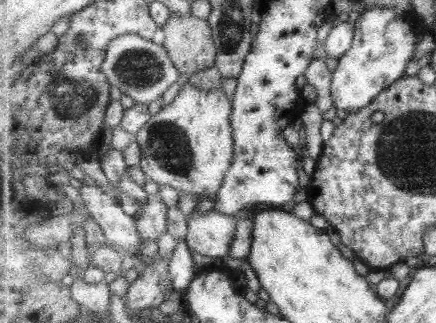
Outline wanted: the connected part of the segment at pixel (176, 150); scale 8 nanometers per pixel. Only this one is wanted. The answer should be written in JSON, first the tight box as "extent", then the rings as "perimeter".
{"extent":[136,82,235,200],"perimeter":[[[187,82],[171,103],[151,117],[136,135],[142,149],[142,170],[156,184],[171,186],[180,194],[216,200],[235,157],[232,126],[233,100],[221,89],[207,91]]]}

